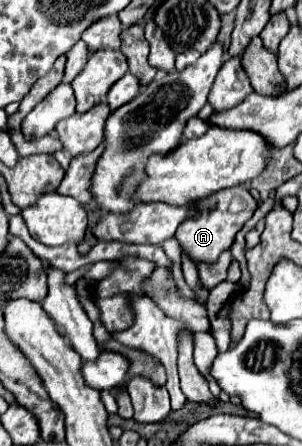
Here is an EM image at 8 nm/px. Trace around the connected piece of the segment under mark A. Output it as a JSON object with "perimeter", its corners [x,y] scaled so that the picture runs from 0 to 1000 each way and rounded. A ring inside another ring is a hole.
{"perimeter":[[[745,422],[745,430],[712,430],[712,439],[685,439],[646,453],[652,471],[666,471],[652,484],[632,484],[606,493],[579,520],[579,534],[599,547],[599,561],[613,561],[646,587],[712,587],[738,561],[758,561],[778,525],[805,511],[805,502],[838,484],[851,466],[851,448],[825,435],[818,422]],[[765,448],[772,448],[772,475],[765,475]]]}

